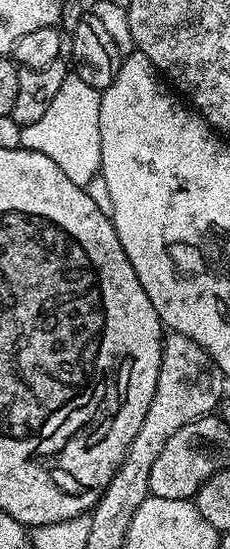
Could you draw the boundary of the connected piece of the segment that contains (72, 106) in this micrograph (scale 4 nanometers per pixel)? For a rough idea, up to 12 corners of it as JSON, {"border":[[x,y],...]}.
{"border":[[68,74],[22,147],[71,182],[99,175],[99,89]]}

